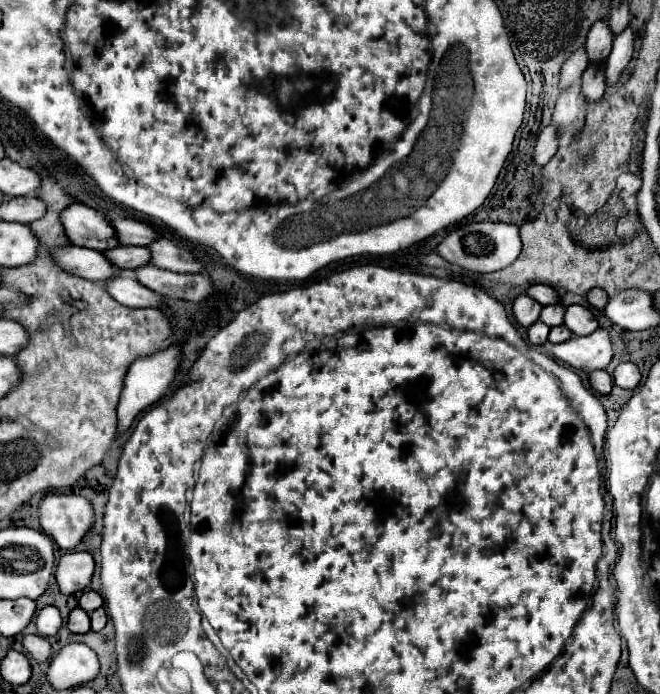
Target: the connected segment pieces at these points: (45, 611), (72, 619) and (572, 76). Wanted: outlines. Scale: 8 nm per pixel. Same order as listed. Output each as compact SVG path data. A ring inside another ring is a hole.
M49 605L49 607L43 607L41 611L37 611L35 625L37 625L39 635L53 637L61 629L61 623L63 623L63 619L61 619L61 613L57 607Z
M73 609L69 613L69 619L67 619L67 627L71 633L87 633L91 631L91 619L89 619L89 613L83 611L83 609Z
M579 47L561 67L561 83L559 87L569 87L573 83L577 83L585 71L585 67L589 65L587 61L587 53L585 53L585 47Z

